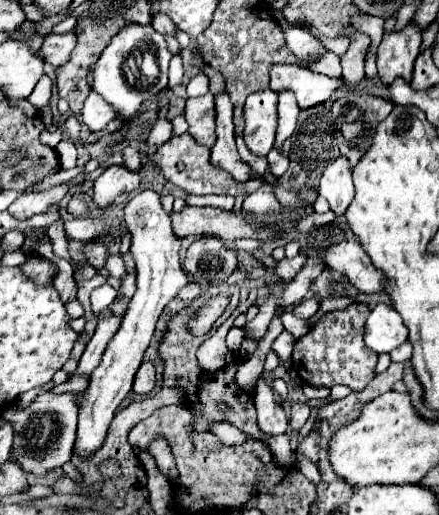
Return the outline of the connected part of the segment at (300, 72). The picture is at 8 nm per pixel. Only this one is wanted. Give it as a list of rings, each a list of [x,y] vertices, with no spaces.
[[[272,65],[270,69],[270,89],[276,93],[282,89],[292,89],[300,109],[332,99],[332,91],[340,85],[340,79],[312,73],[302,65]]]

